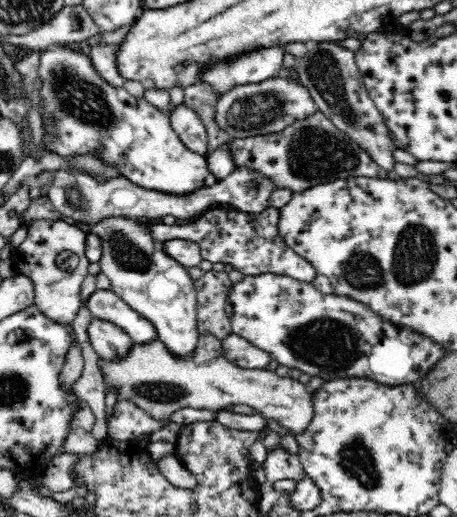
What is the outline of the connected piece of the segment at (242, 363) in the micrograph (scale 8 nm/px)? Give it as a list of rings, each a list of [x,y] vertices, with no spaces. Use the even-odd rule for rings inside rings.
[[[233,333],[221,340],[225,359],[233,361],[237,367],[245,369],[266,369],[271,362],[271,355],[253,346],[245,338]]]

